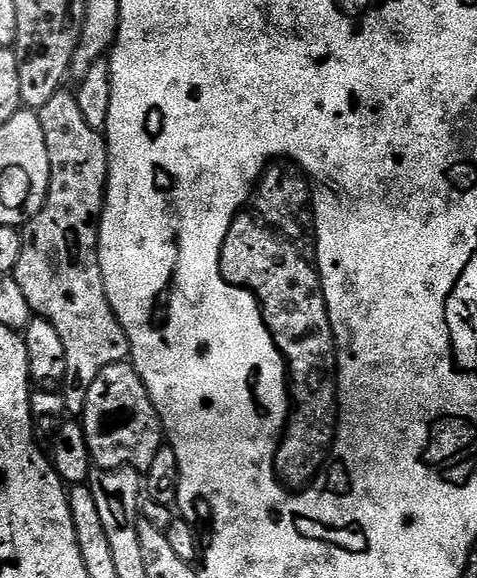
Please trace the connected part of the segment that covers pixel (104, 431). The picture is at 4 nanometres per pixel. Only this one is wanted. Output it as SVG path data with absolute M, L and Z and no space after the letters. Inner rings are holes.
M129 361L107 365L107 369L95 377L87 393L83 422L83 443L86 443L87 454L103 471L131 467L138 473L145 473L163 446L161 419L149 391Z

